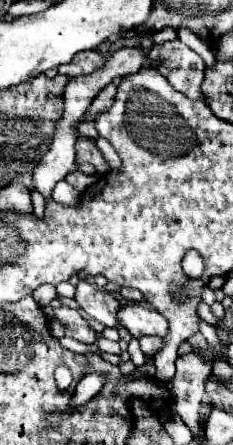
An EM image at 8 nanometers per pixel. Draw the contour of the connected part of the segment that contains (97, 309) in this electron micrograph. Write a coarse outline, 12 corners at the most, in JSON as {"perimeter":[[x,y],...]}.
{"perimeter":[[79,281],[75,301],[95,321],[117,325],[121,303]]}

